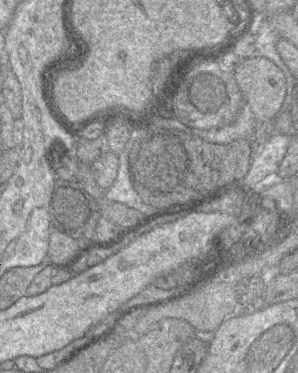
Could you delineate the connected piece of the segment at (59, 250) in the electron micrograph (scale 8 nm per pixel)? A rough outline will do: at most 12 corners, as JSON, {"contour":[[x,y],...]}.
{"contour":[[53,229],[48,257],[56,265],[69,265],[88,252],[72,236]]}

